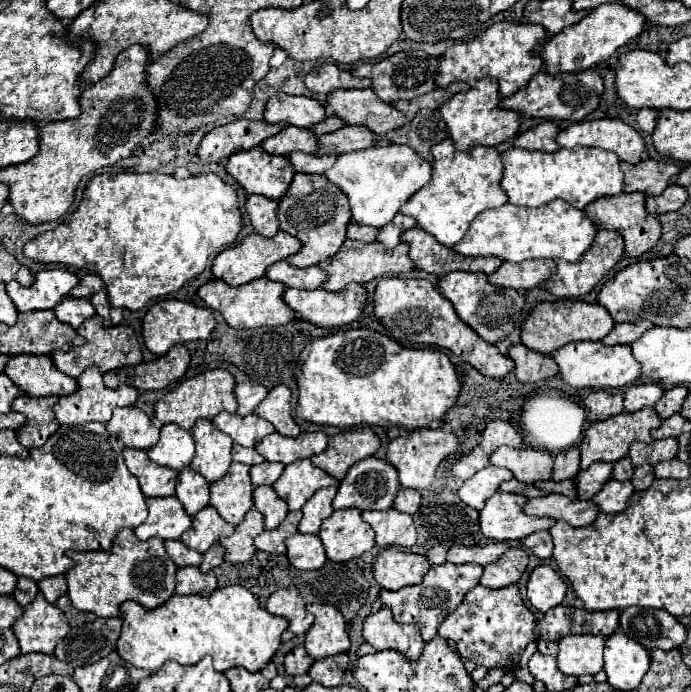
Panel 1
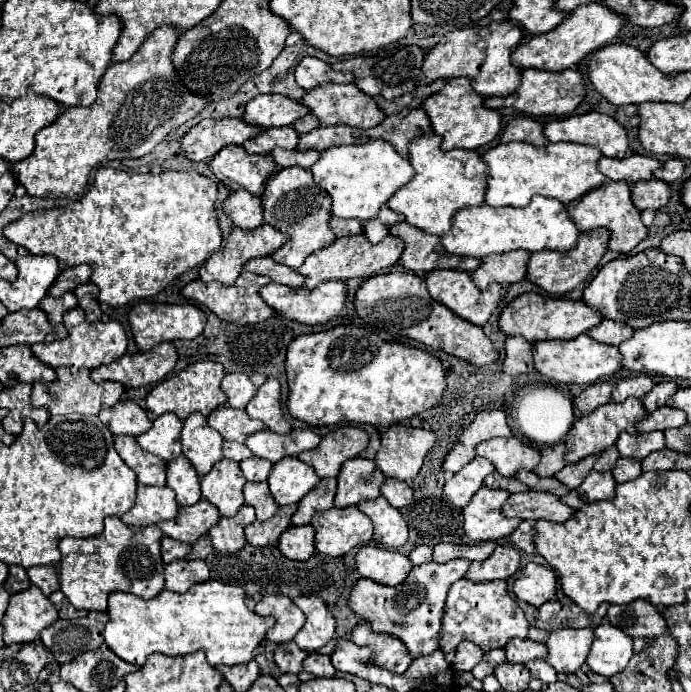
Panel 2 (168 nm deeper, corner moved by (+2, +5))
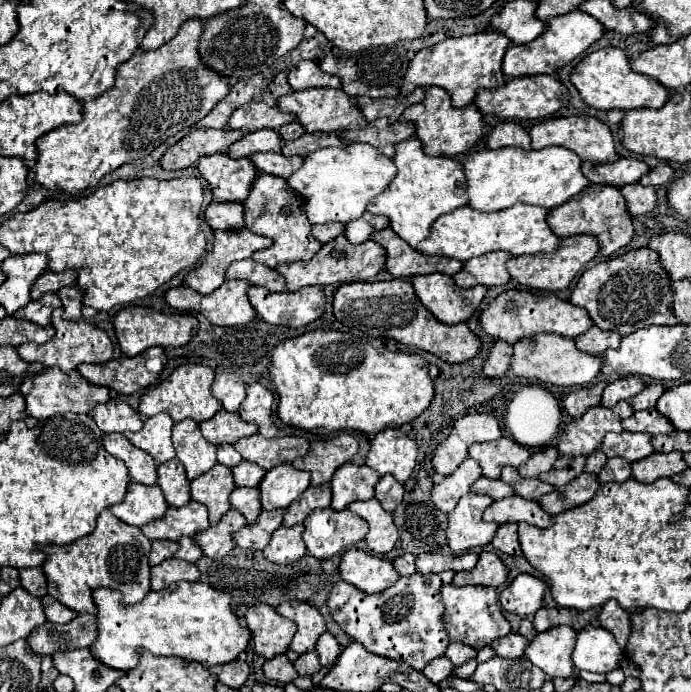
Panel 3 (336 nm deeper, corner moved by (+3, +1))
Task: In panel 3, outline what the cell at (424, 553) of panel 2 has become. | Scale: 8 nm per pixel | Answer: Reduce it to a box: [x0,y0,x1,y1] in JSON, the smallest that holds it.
[393,554,415,576]

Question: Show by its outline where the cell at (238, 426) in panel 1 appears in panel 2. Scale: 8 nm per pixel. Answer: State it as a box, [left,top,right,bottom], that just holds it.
[208,406,266,444]

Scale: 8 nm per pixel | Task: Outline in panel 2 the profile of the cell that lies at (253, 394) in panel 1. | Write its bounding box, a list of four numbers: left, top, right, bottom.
[222,372,258,408]

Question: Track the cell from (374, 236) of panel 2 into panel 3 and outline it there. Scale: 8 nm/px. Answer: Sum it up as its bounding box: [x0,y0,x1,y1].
[343,216,373,244]

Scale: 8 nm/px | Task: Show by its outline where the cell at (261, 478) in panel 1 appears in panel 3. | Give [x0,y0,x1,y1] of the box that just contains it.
[231,460,265,488]

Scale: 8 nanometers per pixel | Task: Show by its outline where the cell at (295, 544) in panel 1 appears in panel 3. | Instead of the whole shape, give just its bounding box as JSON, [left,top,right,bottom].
[263,524,307,564]

